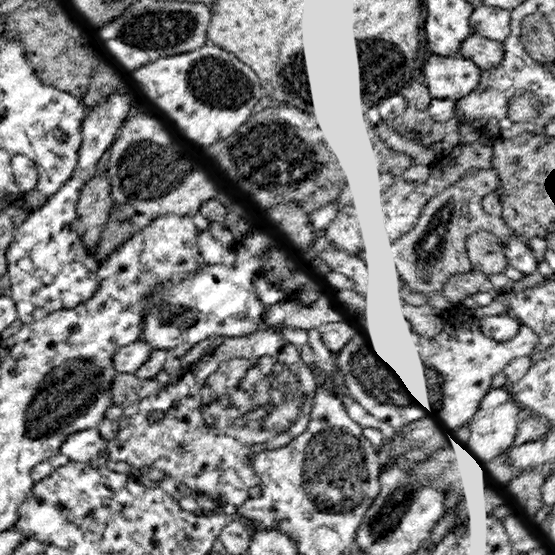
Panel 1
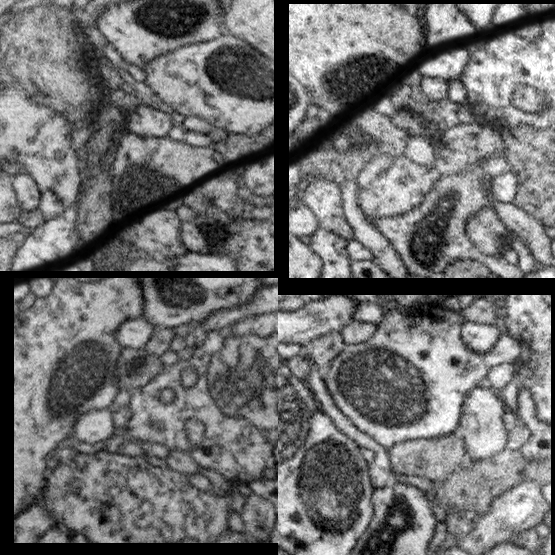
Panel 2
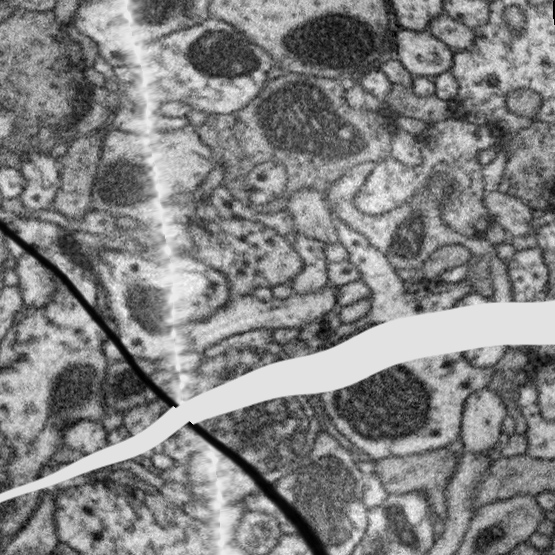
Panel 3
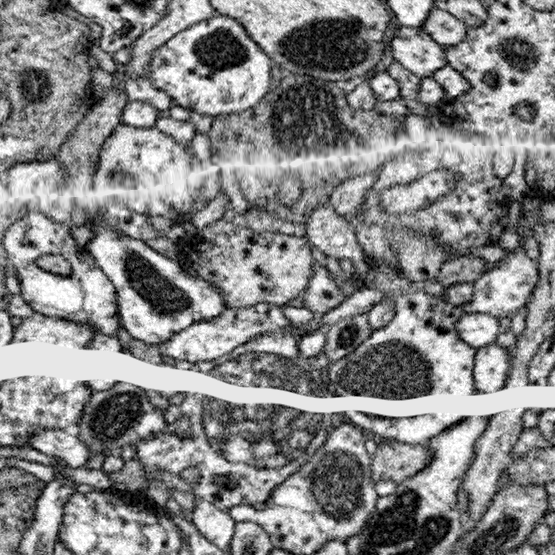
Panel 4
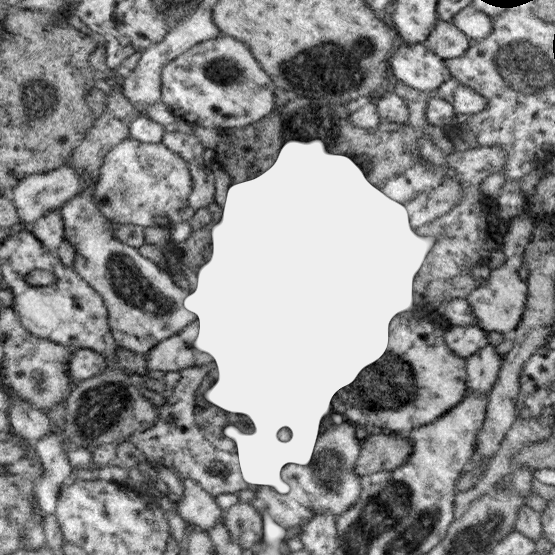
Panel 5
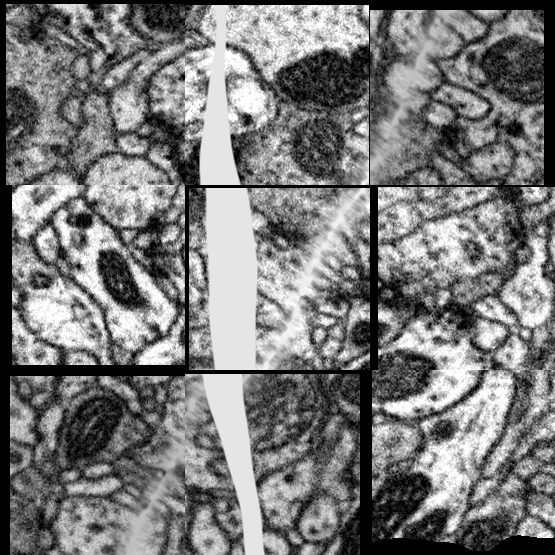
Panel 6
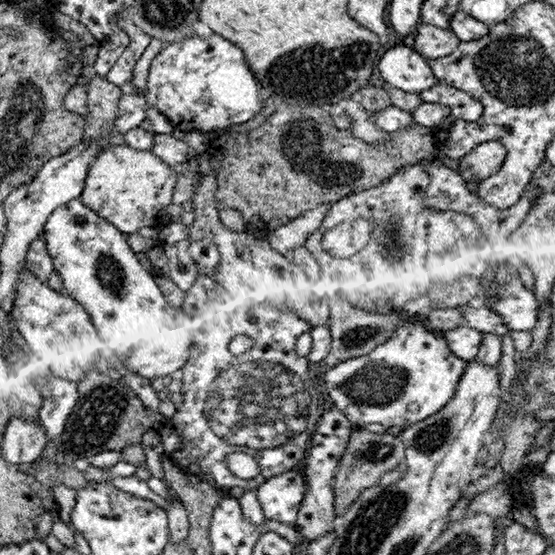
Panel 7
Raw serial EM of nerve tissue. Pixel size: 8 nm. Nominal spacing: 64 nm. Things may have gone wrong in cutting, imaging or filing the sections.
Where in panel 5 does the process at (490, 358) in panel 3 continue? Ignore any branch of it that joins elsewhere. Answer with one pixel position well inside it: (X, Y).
(463, 341)

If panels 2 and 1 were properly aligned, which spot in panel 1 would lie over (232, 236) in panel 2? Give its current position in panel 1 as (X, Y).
(247, 242)

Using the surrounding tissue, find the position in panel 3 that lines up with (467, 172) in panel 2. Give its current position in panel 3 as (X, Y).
(451, 162)

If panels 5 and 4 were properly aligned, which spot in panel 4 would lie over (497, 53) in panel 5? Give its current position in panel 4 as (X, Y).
(490, 40)

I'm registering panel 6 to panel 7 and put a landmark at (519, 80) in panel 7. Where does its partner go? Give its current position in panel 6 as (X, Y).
(524, 81)

